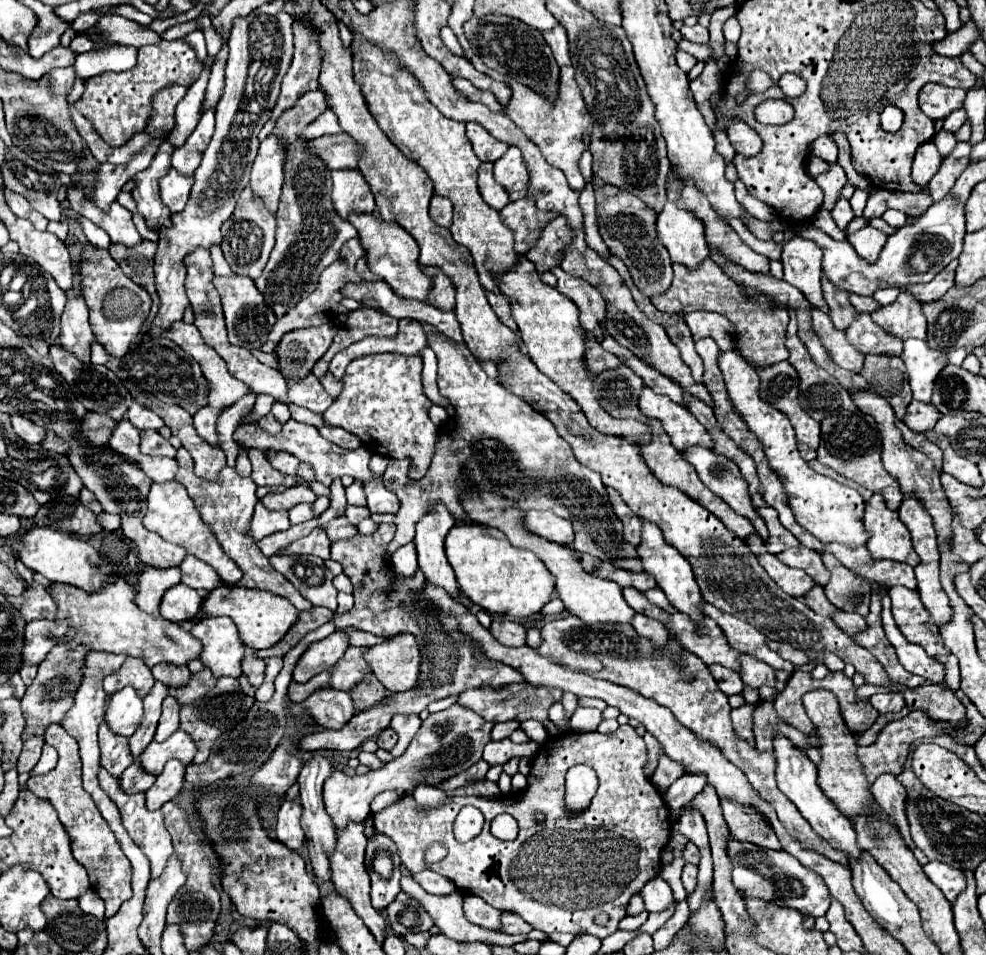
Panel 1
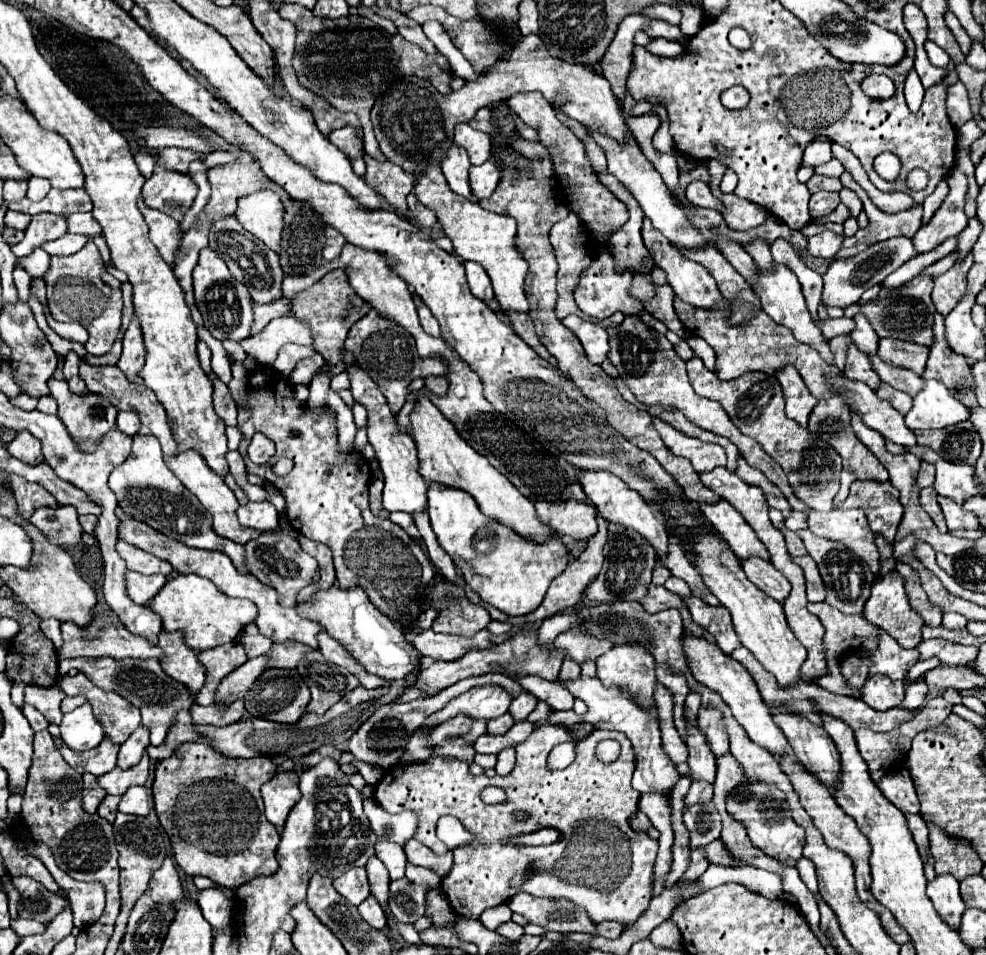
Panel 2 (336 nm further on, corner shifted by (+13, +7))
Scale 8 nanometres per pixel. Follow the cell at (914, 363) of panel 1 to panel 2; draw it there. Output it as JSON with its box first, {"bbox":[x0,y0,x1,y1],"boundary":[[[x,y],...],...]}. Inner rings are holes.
{"bbox":[906,380,970,430],"boundary":[[[926,380],[926,386],[914,398],[914,408],[906,414],[906,426],[910,430],[932,430],[946,428],[952,424],[966,422],[970,410],[950,396],[942,382]]]}

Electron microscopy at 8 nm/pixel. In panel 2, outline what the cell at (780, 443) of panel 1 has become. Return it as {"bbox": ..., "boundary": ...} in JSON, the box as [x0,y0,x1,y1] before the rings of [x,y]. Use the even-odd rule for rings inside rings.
{"bbox":[808,510,880,574],"boundary":[[[812,510],[808,512],[808,528],[822,538],[846,544],[870,566],[874,574],[880,572],[880,556],[874,544],[874,534],[868,528],[868,520],[862,510]]]}

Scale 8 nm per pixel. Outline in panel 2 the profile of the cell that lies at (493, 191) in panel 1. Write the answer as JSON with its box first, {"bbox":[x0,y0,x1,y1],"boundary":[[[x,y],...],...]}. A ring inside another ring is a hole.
{"bbox":[442,144,476,200],"boundary":[[[450,144],[450,148],[446,150],[446,156],[442,160],[442,172],[446,176],[446,182],[448,186],[468,198],[468,200],[476,200],[474,194],[470,192],[470,184],[468,184],[468,170],[470,170],[470,160],[468,160],[468,154],[464,148],[456,146],[456,144]]]}

